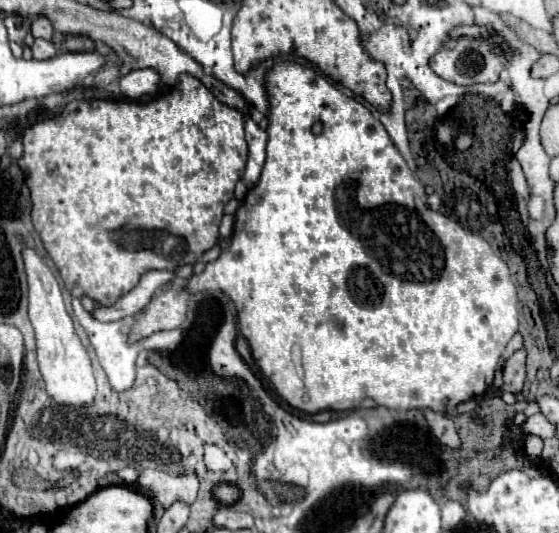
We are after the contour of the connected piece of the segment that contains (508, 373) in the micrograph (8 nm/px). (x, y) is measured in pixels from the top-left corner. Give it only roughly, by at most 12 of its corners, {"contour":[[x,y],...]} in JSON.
{"contour":[[518,350],[504,366],[504,392],[522,392],[526,352]]}

